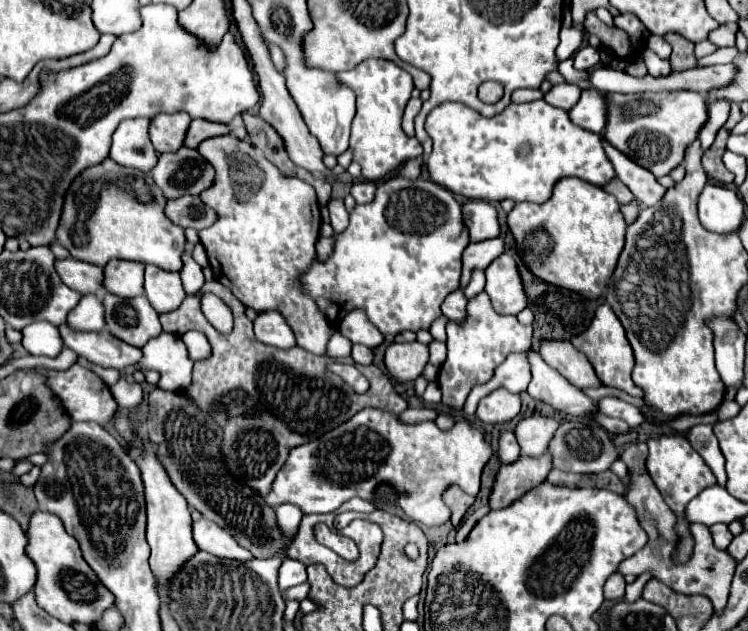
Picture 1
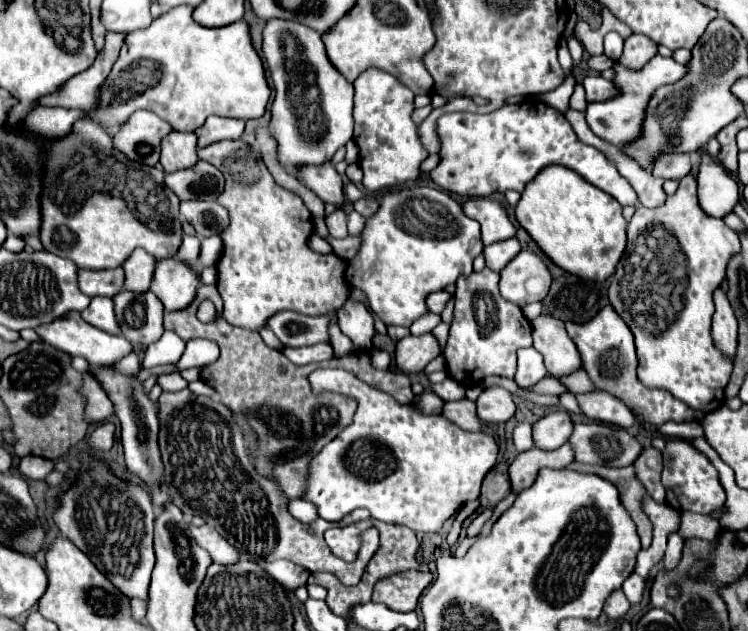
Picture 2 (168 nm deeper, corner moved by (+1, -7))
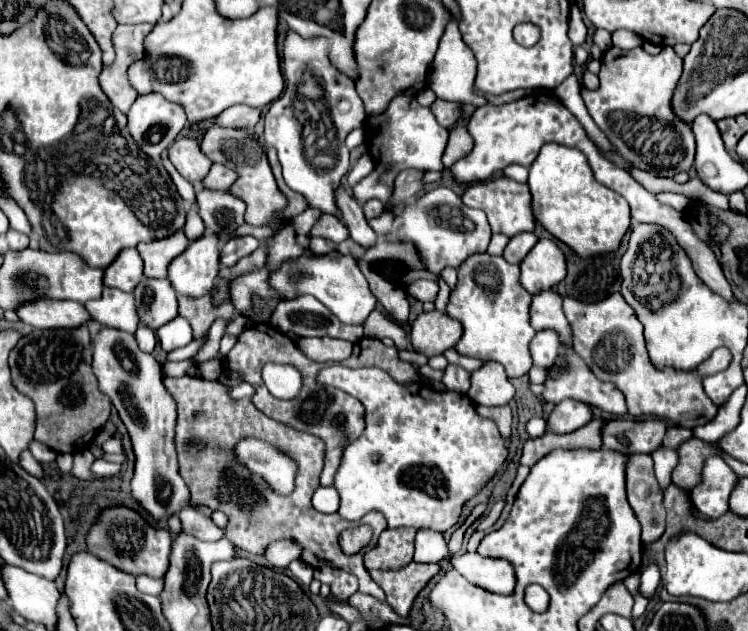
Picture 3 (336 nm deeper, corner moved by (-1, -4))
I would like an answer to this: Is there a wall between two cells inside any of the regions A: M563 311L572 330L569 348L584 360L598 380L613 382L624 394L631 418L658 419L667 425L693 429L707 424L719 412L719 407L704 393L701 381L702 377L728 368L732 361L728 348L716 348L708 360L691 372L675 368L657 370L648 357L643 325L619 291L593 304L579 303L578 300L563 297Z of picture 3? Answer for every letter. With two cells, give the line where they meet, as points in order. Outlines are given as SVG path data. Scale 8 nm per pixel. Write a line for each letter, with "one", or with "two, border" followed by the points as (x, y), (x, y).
A: one

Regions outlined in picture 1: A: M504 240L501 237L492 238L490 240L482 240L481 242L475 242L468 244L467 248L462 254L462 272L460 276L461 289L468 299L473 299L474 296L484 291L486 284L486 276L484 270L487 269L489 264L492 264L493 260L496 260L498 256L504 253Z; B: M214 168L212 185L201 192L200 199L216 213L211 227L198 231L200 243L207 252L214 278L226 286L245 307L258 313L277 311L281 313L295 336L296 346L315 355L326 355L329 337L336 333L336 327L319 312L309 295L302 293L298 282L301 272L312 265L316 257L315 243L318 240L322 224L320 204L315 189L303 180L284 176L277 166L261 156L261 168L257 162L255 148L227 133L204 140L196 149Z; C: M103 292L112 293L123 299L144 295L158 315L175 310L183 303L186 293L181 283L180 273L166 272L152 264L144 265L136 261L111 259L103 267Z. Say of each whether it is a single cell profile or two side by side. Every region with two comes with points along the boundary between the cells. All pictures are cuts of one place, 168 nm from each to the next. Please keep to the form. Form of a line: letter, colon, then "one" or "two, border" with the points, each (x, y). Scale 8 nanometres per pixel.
A: two, border (483, 271), (476, 268), (471, 273), (468, 283), (462, 289)
B: one
C: two, border (145, 265), (142, 281), (144, 294)

